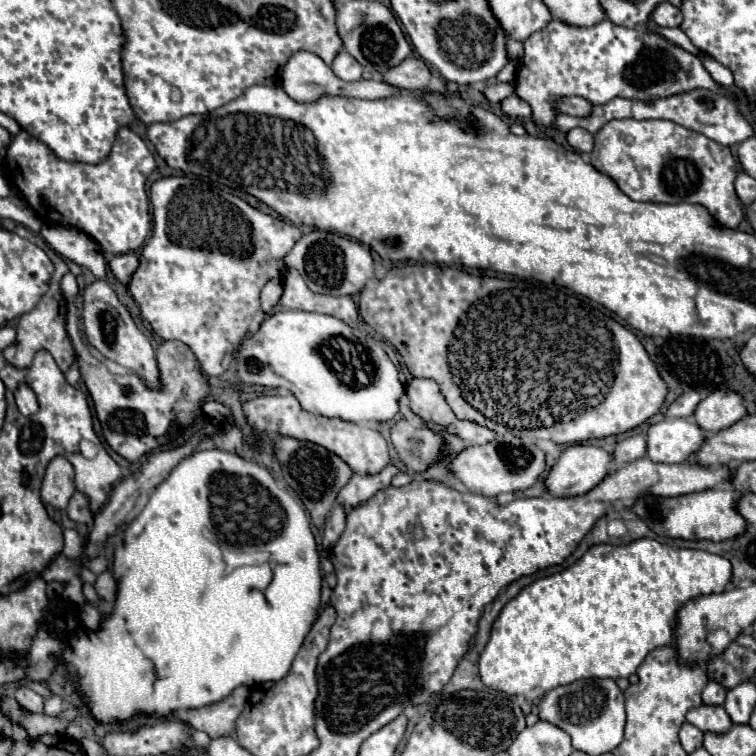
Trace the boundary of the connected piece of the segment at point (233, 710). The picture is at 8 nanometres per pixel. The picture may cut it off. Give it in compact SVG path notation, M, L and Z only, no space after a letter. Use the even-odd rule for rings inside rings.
M240 686L218 704L186 710L184 718L192 728L206 732L210 738L232 734L236 726L236 718L240 716L246 704L248 692L250 692L248 686Z

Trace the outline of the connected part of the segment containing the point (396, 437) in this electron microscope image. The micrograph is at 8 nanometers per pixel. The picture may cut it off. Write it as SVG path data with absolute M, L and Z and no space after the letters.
M398 420L392 426L392 444L402 464L414 472L424 472L444 458L442 434L428 426L414 428L406 420Z

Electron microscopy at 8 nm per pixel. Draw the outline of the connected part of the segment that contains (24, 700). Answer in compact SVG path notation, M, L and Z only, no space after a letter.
M18 686L14 698L28 712L36 712L36 714L44 712L44 698L40 694L36 694L34 690L30 690L28 686Z

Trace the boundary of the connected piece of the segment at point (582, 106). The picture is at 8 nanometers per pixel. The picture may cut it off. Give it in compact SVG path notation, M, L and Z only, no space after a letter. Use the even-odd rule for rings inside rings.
M568 96L568 98L560 98L556 100L554 108L558 112L564 112L564 114L570 114L570 116L588 116L590 114L590 102L580 98L580 96Z

